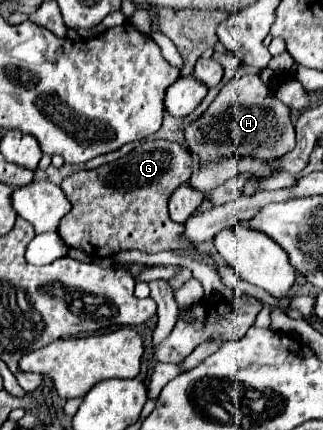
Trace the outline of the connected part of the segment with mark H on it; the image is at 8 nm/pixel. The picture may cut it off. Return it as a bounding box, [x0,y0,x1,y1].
[186,74,296,164]

